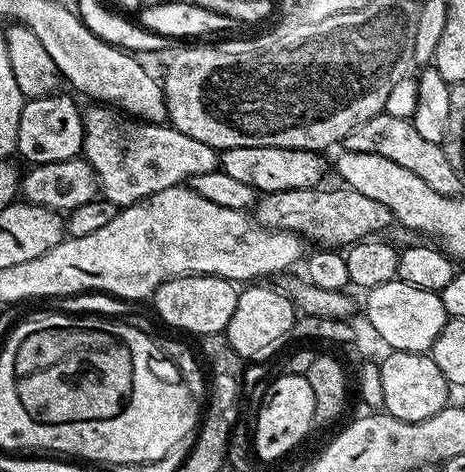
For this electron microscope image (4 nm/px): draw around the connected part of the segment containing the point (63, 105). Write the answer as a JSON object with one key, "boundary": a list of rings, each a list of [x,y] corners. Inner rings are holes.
{"boundary":[[[65,93],[47,95],[41,99],[29,99],[22,109],[22,117],[18,121],[18,137],[16,138],[16,151],[25,159],[25,164],[35,165],[49,163],[50,161],[66,161],[77,158],[84,149],[84,116],[81,104],[76,104]]]}

